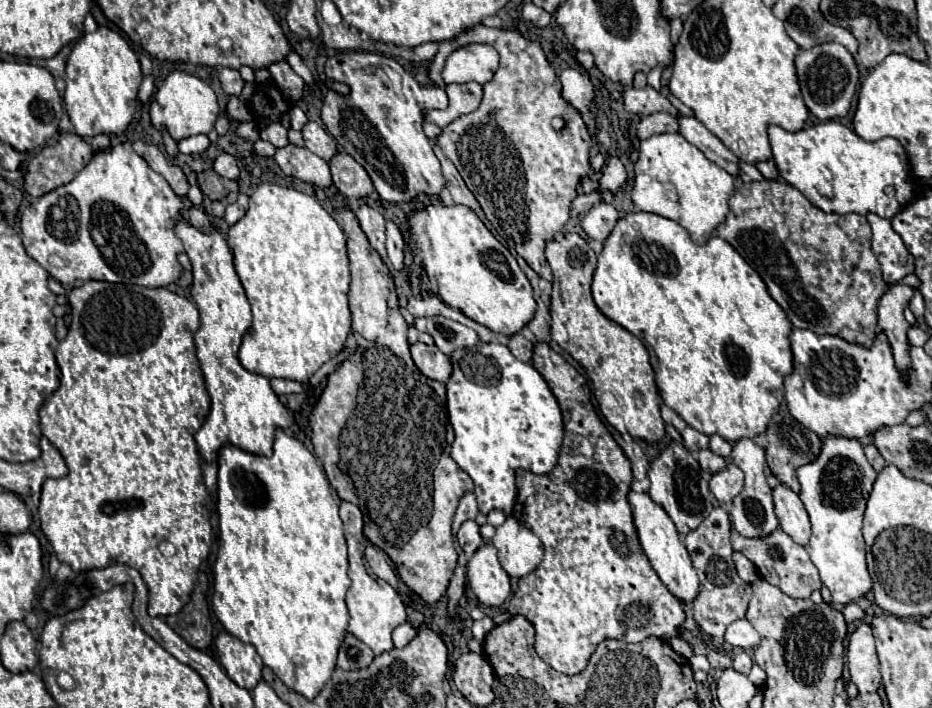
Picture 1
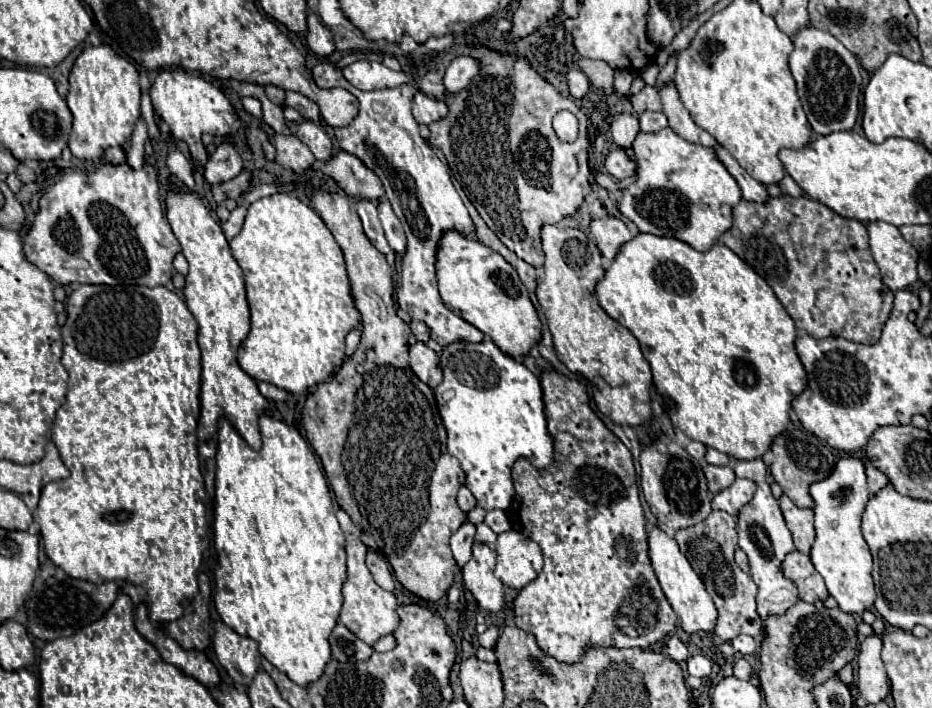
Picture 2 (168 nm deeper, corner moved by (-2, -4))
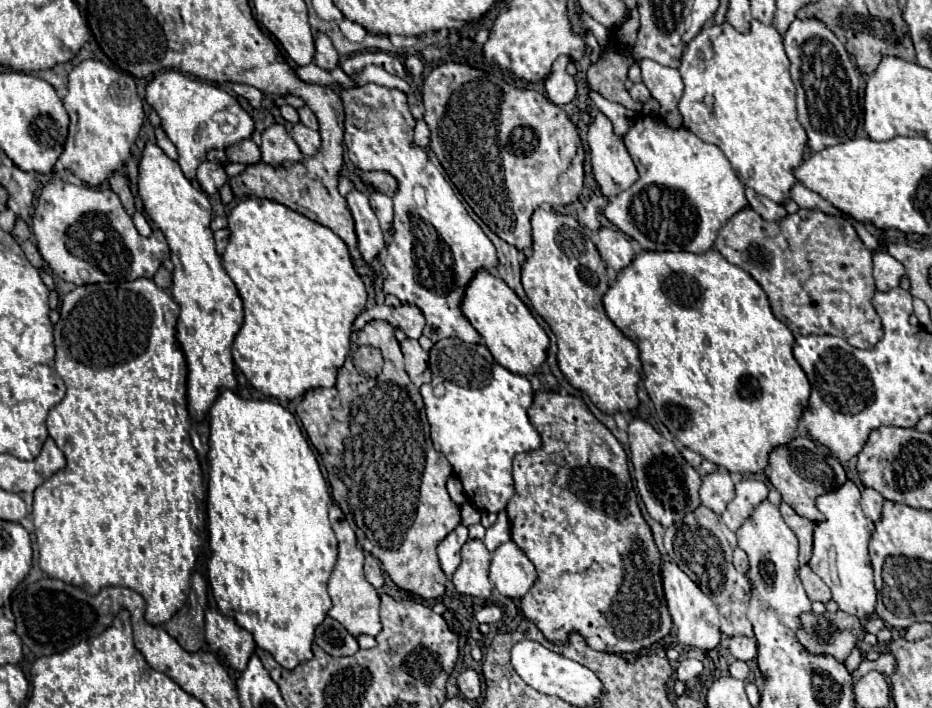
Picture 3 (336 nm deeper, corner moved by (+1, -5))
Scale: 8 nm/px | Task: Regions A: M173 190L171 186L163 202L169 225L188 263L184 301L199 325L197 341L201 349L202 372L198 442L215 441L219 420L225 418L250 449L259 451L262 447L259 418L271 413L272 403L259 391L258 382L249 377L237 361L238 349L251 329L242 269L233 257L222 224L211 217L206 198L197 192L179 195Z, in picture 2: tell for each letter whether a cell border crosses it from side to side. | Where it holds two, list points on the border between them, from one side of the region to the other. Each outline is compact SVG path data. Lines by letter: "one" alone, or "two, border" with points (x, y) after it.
A: one

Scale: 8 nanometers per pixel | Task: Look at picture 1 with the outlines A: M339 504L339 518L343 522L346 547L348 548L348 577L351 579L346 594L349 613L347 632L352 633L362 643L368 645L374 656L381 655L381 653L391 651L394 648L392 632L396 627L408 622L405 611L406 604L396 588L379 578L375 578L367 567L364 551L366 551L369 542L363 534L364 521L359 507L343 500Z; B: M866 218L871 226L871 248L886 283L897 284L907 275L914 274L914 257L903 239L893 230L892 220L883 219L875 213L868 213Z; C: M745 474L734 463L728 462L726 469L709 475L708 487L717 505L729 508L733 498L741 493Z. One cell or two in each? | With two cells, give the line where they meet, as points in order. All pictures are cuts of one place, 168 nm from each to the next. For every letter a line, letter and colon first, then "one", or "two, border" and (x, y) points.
A: one
B: one
C: one

